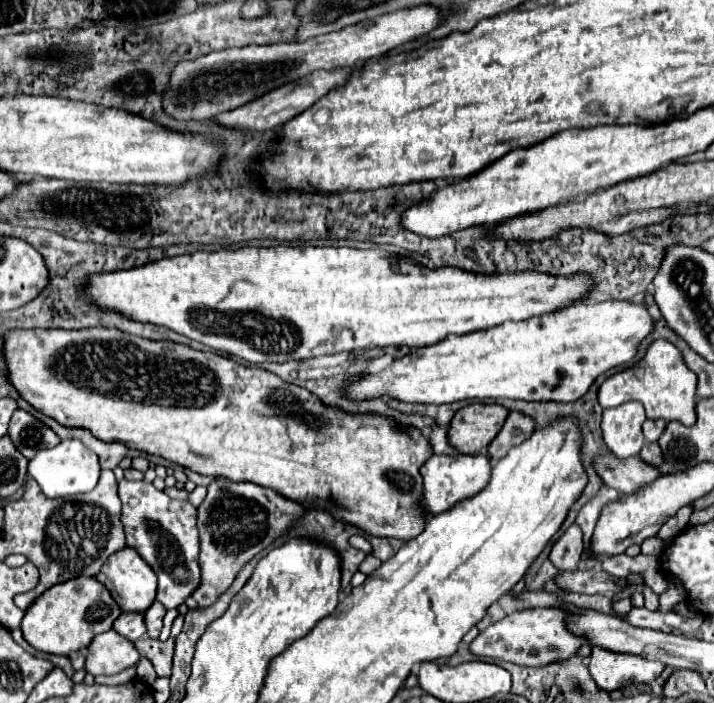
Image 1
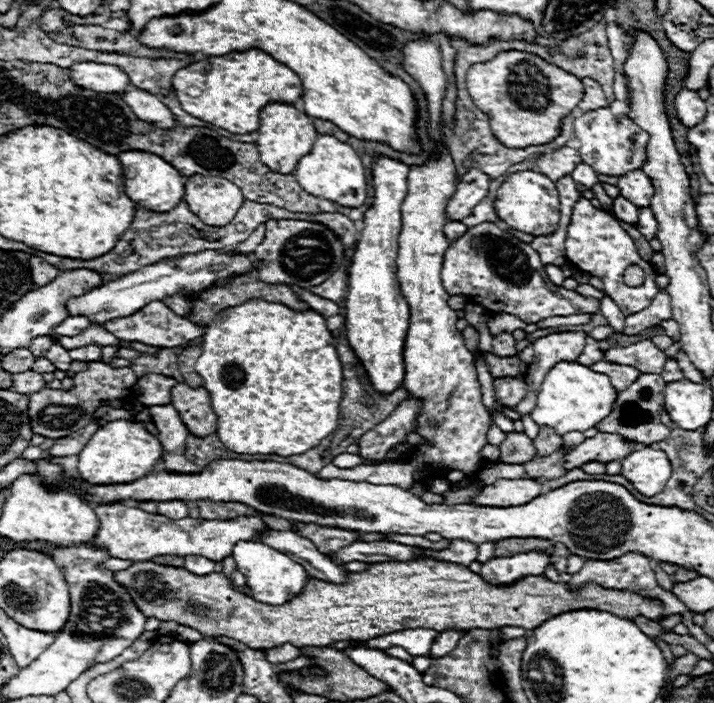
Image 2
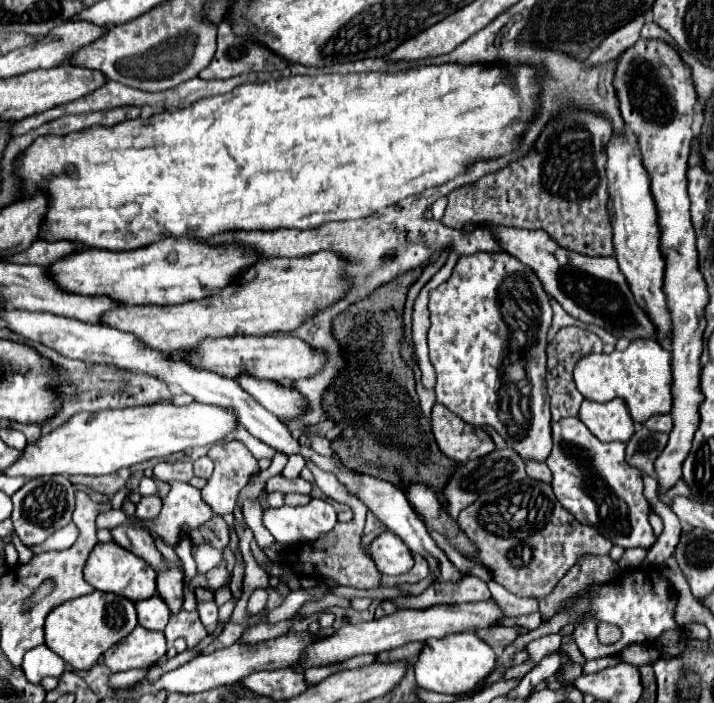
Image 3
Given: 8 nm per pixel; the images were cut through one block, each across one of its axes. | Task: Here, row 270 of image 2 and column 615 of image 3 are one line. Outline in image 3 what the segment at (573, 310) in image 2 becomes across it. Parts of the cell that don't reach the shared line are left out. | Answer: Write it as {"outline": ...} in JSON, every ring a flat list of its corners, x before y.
{"outline":[[578,418,552,424,552,452,546,460,552,470,552,488,558,502,582,524,598,528,612,544,626,548,650,548,656,542,648,522,648,502,642,494,640,470,624,460,624,444,600,442]]}

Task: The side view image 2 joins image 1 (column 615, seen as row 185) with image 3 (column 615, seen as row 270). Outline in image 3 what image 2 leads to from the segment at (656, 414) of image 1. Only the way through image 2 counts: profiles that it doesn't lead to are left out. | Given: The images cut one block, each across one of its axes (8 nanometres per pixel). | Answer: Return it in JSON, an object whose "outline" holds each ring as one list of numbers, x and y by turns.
{"outline":[[638,338,626,350,610,354,588,354,574,368,574,382,586,400,608,402,622,398,634,422,642,424,654,414,668,414,672,408,672,370,670,352,666,352,654,338]]}

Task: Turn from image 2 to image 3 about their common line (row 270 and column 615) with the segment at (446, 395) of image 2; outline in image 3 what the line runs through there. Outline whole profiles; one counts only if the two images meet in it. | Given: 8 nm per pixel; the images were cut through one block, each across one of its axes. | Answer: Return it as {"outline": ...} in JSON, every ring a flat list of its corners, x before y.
{"outline":[[614,398,604,404,584,400,578,418,600,442,628,442,634,434,634,422,622,398]]}

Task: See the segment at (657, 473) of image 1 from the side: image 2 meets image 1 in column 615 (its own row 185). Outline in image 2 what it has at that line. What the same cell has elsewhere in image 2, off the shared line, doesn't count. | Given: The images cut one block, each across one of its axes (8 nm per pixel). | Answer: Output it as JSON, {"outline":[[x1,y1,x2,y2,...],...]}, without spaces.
{"outline":[[470,170,456,184,456,192,446,206,446,220,460,222,472,214,474,206,488,194,490,178,480,170]]}

